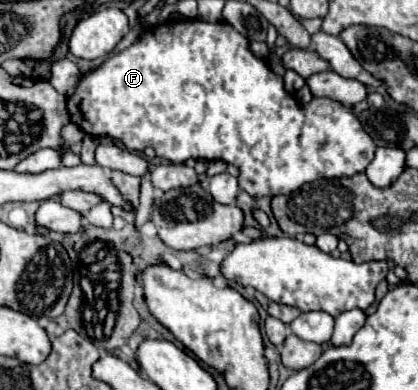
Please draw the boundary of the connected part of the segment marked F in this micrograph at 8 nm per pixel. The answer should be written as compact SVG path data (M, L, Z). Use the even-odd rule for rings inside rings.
M177 19L177 21L165 21L161 25L155 25L147 29L131 47L119 51L117 55L105 59L99 67L91 69L89 73L83 73L75 93L67 99L67 111L71 115L71 121L77 123L85 133L93 137L111 137L115 141L121 141L129 151L143 151L147 147L153 147L157 157L169 161L169 163L185 163L187 159L205 159L205 161L215 161L221 159L225 163L231 163L239 169L239 187L247 191L251 197L277 197L277 195L291 195L297 191L303 183L311 183L315 179L335 179L335 177L353 177L355 173L363 173L367 165L375 157L377 145L373 143L373 137L361 127L359 117L353 113L351 107L327 99L327 97L317 97L311 99L307 105L299 103L293 93L285 91L283 77L275 75L267 63L259 57L255 57L249 49L249 41L237 33L229 23L219 21L219 23L205 23L203 19Z

